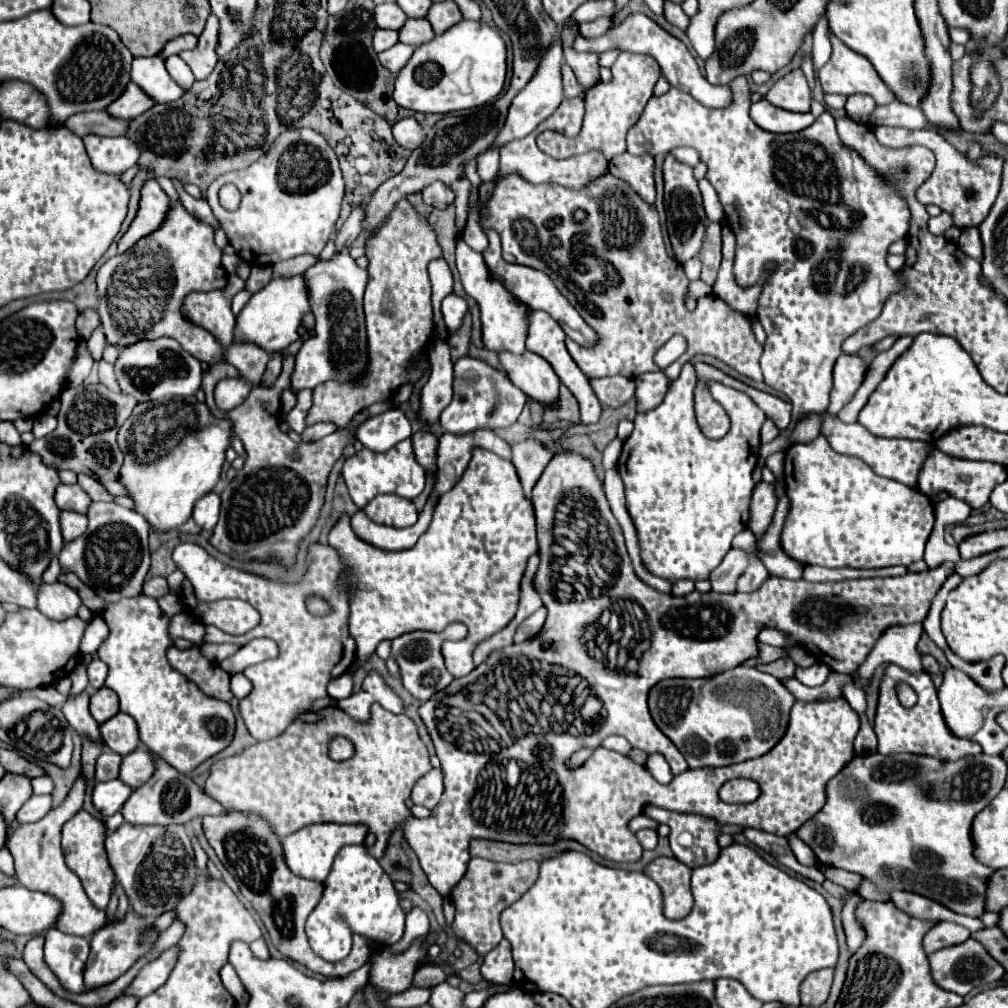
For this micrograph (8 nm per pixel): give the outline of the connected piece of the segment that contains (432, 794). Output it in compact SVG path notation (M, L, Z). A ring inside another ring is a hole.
M432 769L428 775L424 775L424 779L420 779L416 783L416 787L412 789L412 803L414 805L424 805L428 809L434 809L442 797L442 771L440 769Z

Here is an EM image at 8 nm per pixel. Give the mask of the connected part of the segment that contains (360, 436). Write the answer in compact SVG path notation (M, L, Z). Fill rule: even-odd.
M398 407L369 418L356 431L358 441L376 452L386 452L410 435L412 425Z

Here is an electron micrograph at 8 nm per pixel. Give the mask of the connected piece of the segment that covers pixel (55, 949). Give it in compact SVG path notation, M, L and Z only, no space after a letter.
M50 929L44 945L44 961L56 973L60 983L74 993L82 993L84 965L90 951L90 941L74 935L64 935L58 929Z

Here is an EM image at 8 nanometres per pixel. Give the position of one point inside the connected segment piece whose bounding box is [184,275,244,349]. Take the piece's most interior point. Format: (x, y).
(213, 311)

